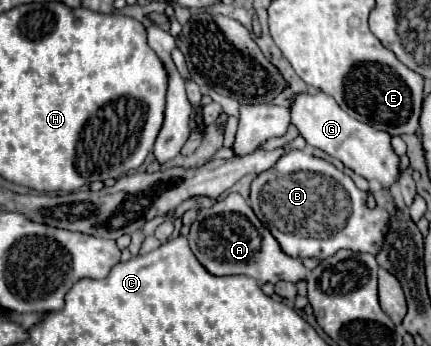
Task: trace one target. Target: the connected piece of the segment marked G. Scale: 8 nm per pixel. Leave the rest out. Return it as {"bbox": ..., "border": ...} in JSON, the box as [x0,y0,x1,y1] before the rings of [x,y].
{"bbox":[291,91,399,187],"border":[[[323,91],[315,93],[297,93],[291,99],[291,123],[299,129],[305,141],[331,157],[339,159],[347,169],[365,177],[367,181],[379,181],[383,187],[389,187],[397,181],[397,161],[399,157],[391,149],[391,137],[385,131],[377,131],[367,123],[361,123],[349,117],[333,97]]]}

